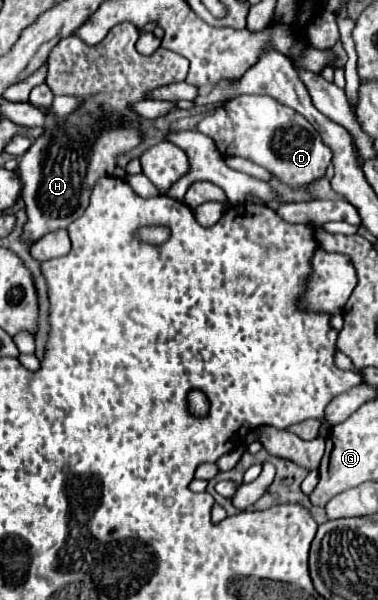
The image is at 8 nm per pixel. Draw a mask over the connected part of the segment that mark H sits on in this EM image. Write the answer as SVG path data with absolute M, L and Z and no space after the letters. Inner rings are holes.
M118 23L110 29L106 39L94 47L88 47L82 39L72 35L52 49L46 75L48 87L54 95L76 95L84 97L86 103L60 125L48 125L46 133L20 157L18 169L28 213L28 223L22 231L24 241L38 241L46 233L66 229L76 221L86 211L98 177L112 175L116 155L140 143L138 121L128 105L142 101L144 93L150 89L186 79L188 61L182 55L160 47L146 57L136 51L136 41L138 27ZM66 71L70 71L70 75L66 75Z

